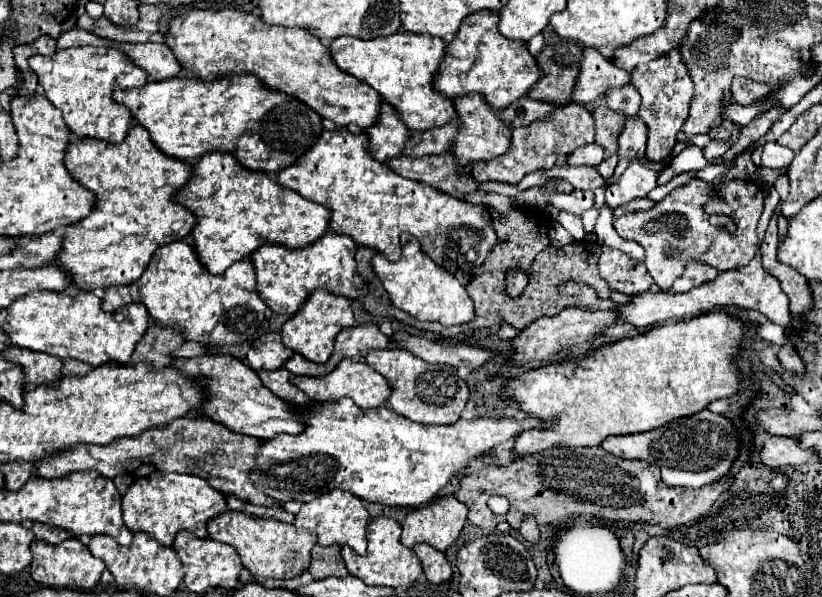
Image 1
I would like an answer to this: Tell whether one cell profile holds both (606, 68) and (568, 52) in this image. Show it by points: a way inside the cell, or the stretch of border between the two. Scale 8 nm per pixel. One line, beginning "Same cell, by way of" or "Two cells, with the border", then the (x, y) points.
Two cells, with the border (571, 102), (572, 95), (575, 91), (576, 81), (579, 79), (580, 76), (580, 63), (583, 63), (584, 60), (584, 49)

